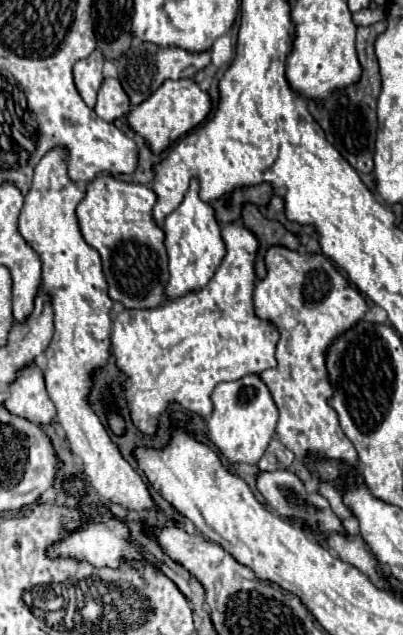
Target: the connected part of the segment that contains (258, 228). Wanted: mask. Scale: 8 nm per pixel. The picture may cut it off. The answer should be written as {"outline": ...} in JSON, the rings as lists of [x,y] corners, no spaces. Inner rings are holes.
{"outline":[[[244,205],[242,211],[242,219],[244,225],[258,237],[260,241],[260,249],[258,249],[258,257],[256,257],[256,275],[258,279],[264,279],[266,275],[266,265],[264,265],[264,253],[270,245],[282,245],[288,249],[298,249],[300,247],[300,237],[290,233],[280,221],[268,219],[256,205]]]}

